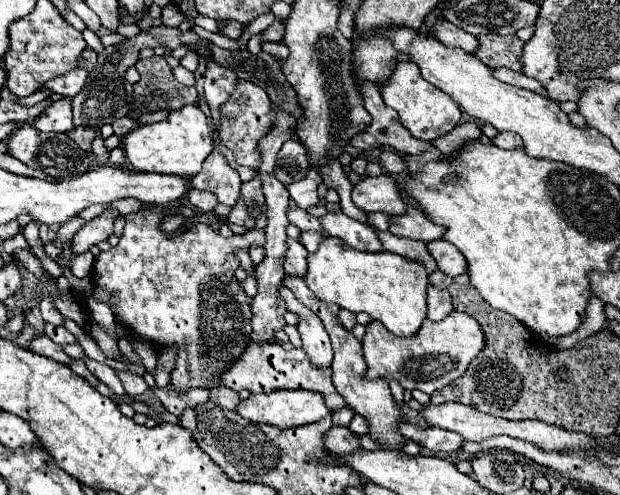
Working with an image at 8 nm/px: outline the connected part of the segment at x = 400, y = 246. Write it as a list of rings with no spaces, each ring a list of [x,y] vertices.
[[[377,232],[381,242],[383,242],[383,250],[395,252],[407,260],[417,260],[421,264],[425,264],[425,270],[431,274],[437,266],[435,260],[429,256],[429,250],[423,242],[413,242],[413,240],[405,240],[405,238],[397,238],[389,232]]]

